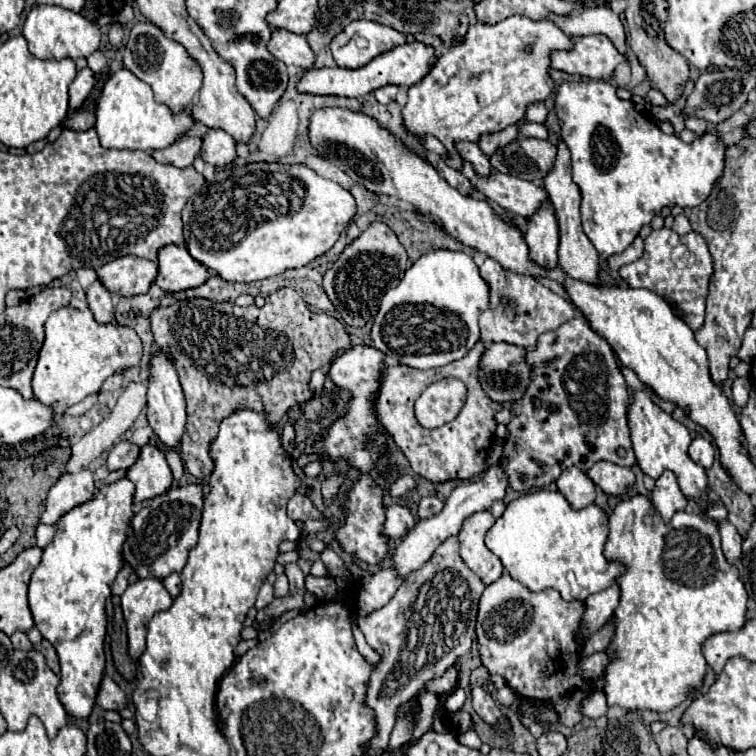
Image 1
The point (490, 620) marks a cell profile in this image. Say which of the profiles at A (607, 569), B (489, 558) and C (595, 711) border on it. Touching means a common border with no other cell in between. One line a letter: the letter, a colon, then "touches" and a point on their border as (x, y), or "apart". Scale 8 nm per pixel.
A: touches (542, 589)
B: touches (496, 580)
C: touches (580, 705)

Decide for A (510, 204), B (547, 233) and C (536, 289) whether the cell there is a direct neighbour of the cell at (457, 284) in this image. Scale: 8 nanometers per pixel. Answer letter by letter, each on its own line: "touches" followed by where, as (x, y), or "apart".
A: apart
B: apart
C: touches (488, 304)

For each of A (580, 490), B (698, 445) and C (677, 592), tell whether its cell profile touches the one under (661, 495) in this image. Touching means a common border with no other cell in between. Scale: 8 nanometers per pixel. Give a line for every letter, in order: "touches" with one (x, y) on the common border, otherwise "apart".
A: apart
B: apart
C: touches (660, 514)

